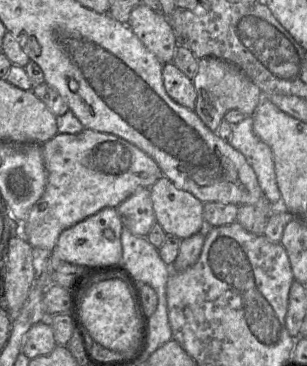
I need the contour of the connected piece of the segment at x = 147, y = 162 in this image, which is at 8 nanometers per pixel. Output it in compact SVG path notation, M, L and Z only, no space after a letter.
M84 128L80 133L57 133L41 145L46 169L46 186L40 199L32 206L21 234L37 253L51 253L60 234L78 222L104 208L117 208L123 201L141 188L150 188L161 176L157 163L130 142L109 133Z

